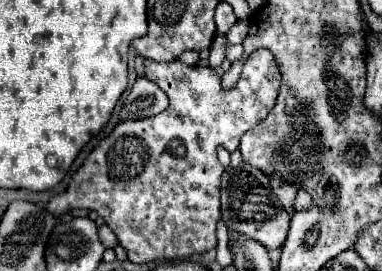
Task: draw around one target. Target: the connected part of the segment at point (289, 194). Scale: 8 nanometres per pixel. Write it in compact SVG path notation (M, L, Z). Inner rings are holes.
M271 178L271 188L273 188L275 196L279 198L279 202L285 206L285 212L293 216L293 214L295 214L293 202L295 202L295 198L297 198L297 188L295 188L293 184L287 184L287 182L277 180L277 178Z

